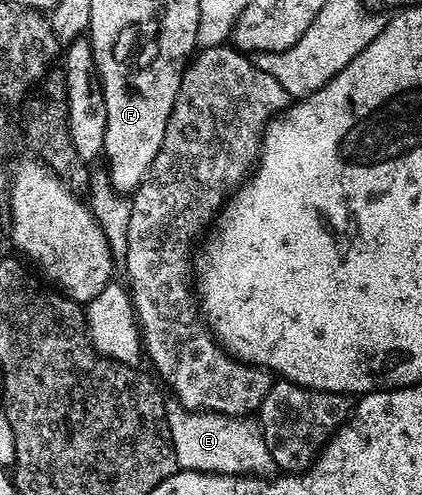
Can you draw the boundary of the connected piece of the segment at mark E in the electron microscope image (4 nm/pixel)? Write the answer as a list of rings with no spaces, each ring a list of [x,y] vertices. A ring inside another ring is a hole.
[[[218,416],[202,418],[189,417],[184,421],[182,430],[182,446],[180,442],[180,466],[184,470],[201,470],[204,474],[237,474],[239,476],[270,476],[275,473],[276,467],[272,454],[268,452],[268,444],[262,434],[262,427],[254,421],[250,428],[218,420]]]

